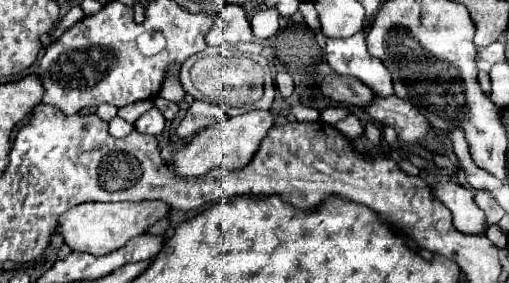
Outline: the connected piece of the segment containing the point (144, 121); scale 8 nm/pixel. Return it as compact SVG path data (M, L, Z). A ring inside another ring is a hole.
M151 107L135 121L135 129L143 135L161 135L165 129L165 117L159 113L159 109Z

